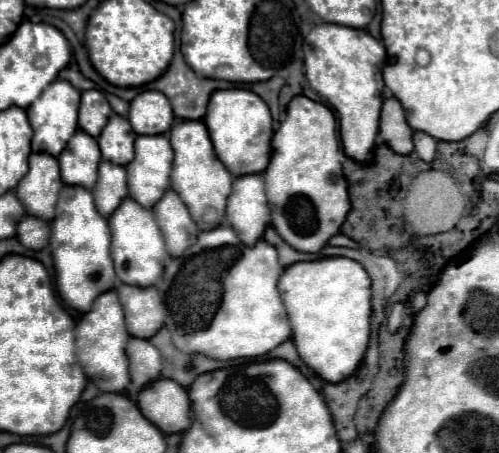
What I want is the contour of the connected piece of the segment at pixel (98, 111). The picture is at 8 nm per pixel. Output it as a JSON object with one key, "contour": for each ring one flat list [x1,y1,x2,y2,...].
{"contour":[[91,89,81,93,81,107,79,107,81,131,87,131,87,135,99,137,99,131,103,131,109,117,111,117,111,107,101,91]]}

